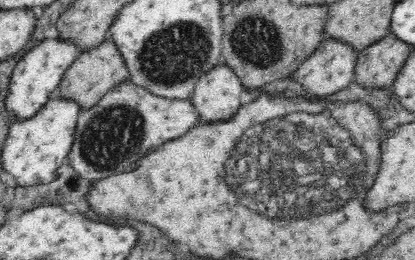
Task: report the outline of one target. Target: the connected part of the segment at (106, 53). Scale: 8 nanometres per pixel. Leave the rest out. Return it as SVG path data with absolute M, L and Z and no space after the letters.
M108 37L101 44L97 44L95 48L82 51L75 59L75 62L71 64L71 67L66 70L56 90L56 94L61 98L74 100L78 106L88 109L97 104L101 97L105 96L117 84L129 79L129 69L127 69L125 64L125 59L118 46Z

